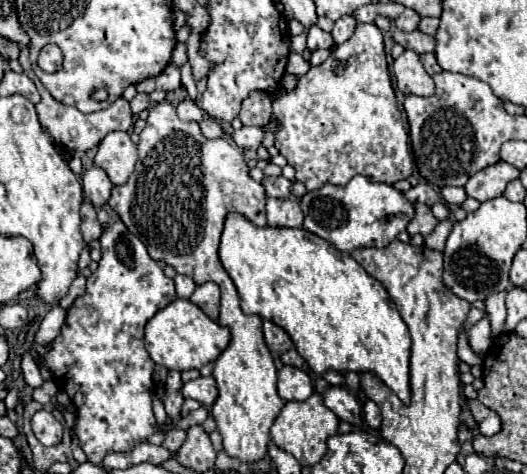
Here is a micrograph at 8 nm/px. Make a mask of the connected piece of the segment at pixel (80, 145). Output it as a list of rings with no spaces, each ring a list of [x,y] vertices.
[[[23,46],[21,48],[21,56],[19,56],[19,64],[23,66],[23,72],[37,84],[37,90],[41,94],[41,102],[37,104],[37,114],[39,114],[39,122],[41,126],[53,136],[55,142],[67,146],[69,150],[79,150],[79,152],[87,152],[91,150],[93,146],[97,146],[109,132],[115,132],[115,130],[129,130],[131,124],[133,124],[133,114],[129,110],[129,102],[123,100],[123,98],[117,98],[109,108],[101,110],[101,112],[93,112],[93,114],[83,114],[79,112],[77,108],[71,108],[71,106],[65,106],[61,102],[57,102],[49,90],[41,84],[41,80],[35,76],[33,68],[31,68],[31,62],[29,62],[29,50]]]

